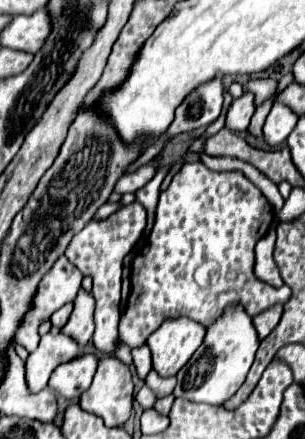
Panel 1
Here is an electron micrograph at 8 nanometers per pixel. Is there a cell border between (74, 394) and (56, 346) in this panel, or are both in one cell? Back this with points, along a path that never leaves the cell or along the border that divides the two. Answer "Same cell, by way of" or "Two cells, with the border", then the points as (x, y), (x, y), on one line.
Two cells, with the border (49, 388), (52, 372), (60, 364), (76, 359), (82, 352)

